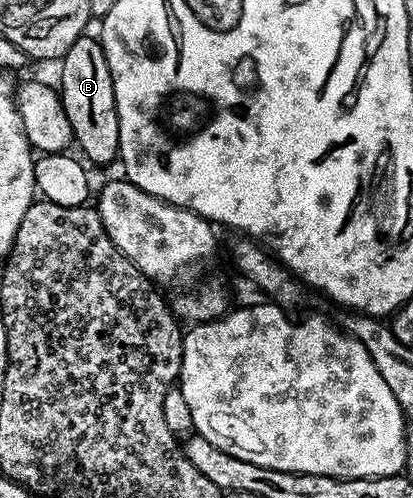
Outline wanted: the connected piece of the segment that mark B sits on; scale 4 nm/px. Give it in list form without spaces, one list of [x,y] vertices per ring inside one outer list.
[[[82,36],[67,48],[64,58],[60,59],[61,103],[71,120],[73,141],[76,149],[81,149],[87,157],[99,165],[105,166],[119,154],[119,116],[115,104],[115,88],[111,80],[111,68],[96,37]]]

